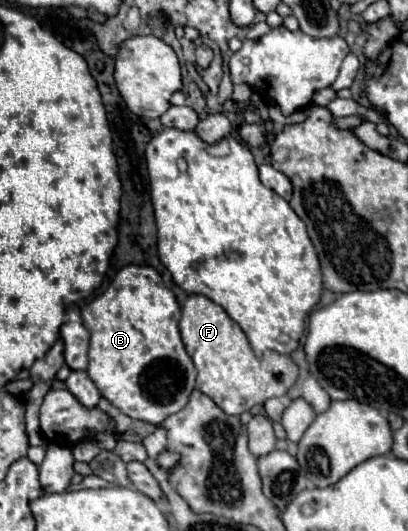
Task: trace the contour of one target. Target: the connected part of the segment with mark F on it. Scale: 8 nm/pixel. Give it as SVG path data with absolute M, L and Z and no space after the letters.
M192 294L184 302L180 334L198 372L196 388L210 396L218 408L230 416L240 416L244 410L264 404L268 398L284 396L298 380L298 366L290 356L268 352L258 358L252 352L242 328L218 304L202 294Z

